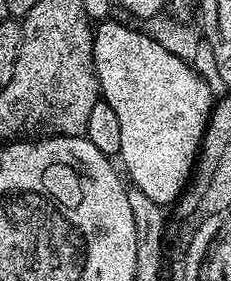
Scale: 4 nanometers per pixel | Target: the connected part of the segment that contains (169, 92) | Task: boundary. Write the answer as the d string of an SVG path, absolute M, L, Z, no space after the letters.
M103 19L94 26L93 59L102 100L113 107L117 120L121 122L121 151L117 157L123 160L122 168L125 173L127 168L126 176L129 181L131 176L130 184L134 188L149 195L153 203L171 207L179 200L193 176L199 147L203 144L203 132L211 117L213 96L192 62L173 55L173 51L165 51L165 47L161 47L150 32L130 29L115 20Z

